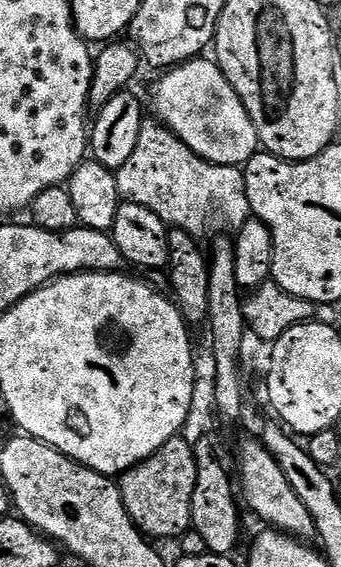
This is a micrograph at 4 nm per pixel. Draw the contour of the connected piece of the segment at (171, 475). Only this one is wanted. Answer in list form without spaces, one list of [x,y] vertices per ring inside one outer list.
[[[184,437],[166,441],[162,449],[146,457],[146,461],[138,466],[125,471],[118,479],[122,501],[130,517],[136,522],[136,527],[153,540],[176,541],[190,530],[194,485],[198,485],[196,448],[191,442],[187,443]]]

